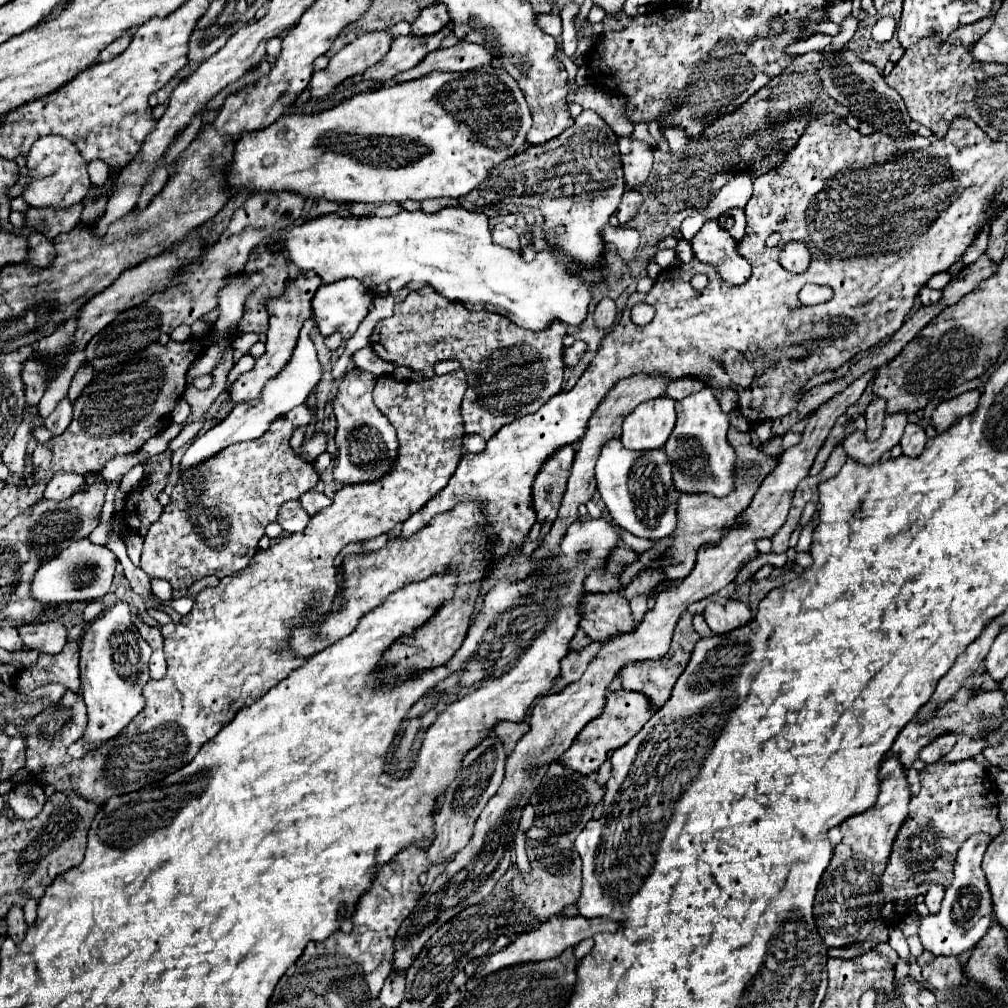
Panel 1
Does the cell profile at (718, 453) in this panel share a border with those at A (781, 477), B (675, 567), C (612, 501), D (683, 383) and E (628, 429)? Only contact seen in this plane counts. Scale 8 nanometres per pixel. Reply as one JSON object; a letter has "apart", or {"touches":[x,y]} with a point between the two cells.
{"A":"apart","B":{"touches":[734,472]},"C":{"touches":[672,471]},"D":{"touches":[691,393]},"E":{"touches":[674,426]}}

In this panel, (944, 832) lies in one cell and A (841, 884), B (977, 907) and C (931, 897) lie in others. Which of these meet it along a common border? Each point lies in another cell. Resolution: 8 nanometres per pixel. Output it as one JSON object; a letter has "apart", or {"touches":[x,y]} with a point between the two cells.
{"A":{"touches":[891,848]},"B":{"touches":[959,849]},"C":{"touches":[934,883]}}

